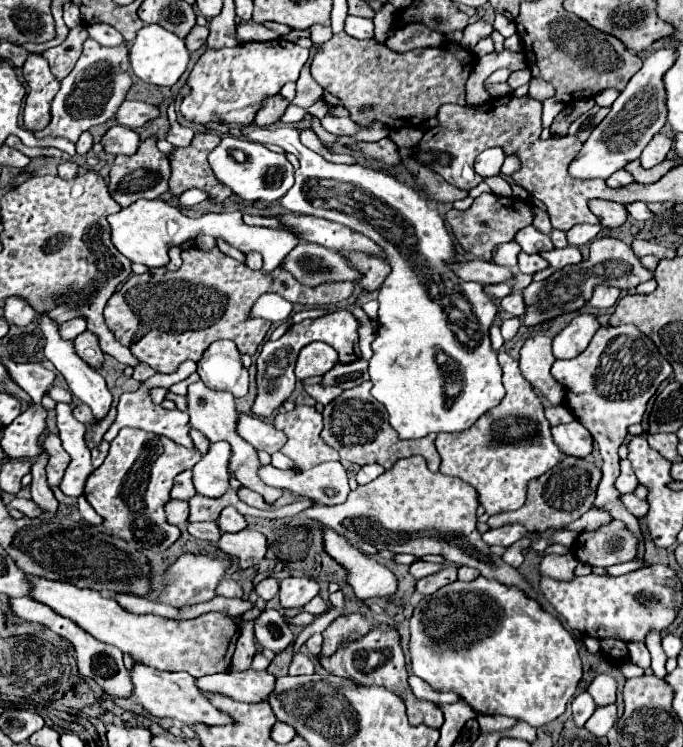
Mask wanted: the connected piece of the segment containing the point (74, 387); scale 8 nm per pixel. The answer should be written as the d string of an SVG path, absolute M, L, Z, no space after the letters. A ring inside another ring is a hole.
M38 315L38 323L40 323L40 329L42 329L44 337L46 337L44 355L54 363L56 371L60 371L64 375L64 379L68 381L68 387L70 387L72 395L78 397L82 403L86 403L92 409L92 413L96 415L96 419L104 419L106 413L108 413L108 409L110 409L110 403L112 403L112 393L108 391L104 377L94 367L88 367L88 363L84 363L76 355L74 341L66 341L66 339L60 337L60 333L58 333L60 325L54 319L48 319L46 315Z

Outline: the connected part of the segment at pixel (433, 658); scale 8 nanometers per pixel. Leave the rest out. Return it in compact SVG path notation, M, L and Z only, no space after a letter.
M478 577L470 583L464 583L464 581L454 581L442 589L438 589L436 593L428 595L428 597L422 597L418 601L418 605L414 607L414 615L410 619L410 631L412 631L412 639L410 639L410 655L412 655L412 673L422 677L424 681L428 681L436 691L454 691L458 693L476 713L482 713L482 715L506 715L506 717L514 717L518 721L526 721L530 723L532 727L542 727L550 721L554 721L556 717L560 717L564 711L566 711L566 705L568 701L572 699L576 687L578 687L578 681L582 679L582 665L580 665L580 655L578 655L578 645L576 645L576 639L572 637L570 631L564 629L564 625L550 613L542 611L540 605L526 597L518 587L508 587L508 585L502 585L498 583L496 579L486 579L486 577Z

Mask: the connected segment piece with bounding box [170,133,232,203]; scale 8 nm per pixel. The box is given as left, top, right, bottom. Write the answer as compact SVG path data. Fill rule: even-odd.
M200 133L194 137L190 147L174 149L170 155L172 163L172 177L170 177L170 191L174 195L182 195L186 189L198 187L210 193L210 199L222 203L232 195L228 187L224 187L216 175L212 175L212 167L208 163L208 153L218 147L220 135L216 133Z

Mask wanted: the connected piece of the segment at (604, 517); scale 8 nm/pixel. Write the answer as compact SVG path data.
M592 507L588 513L584 513L580 519L576 519L576 521L574 521L572 525L568 525L566 529L578 531L578 533L582 533L582 531L594 531L594 529L598 529L600 525L606 525L610 519L612 519L612 517L610 517L606 511Z

